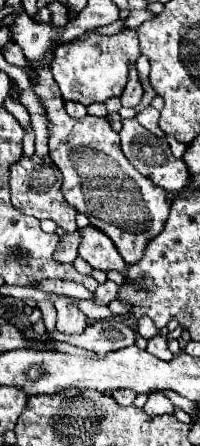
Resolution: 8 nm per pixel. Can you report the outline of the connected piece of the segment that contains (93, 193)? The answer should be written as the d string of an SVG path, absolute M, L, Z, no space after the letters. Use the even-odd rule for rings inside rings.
M52 52L44 56L44 66L34 70L28 62L28 70L36 72L38 76L34 92L44 102L44 108L52 122L50 158L64 176L62 194L74 210L86 214L90 224L114 242L118 254L128 266L132 266L132 262L140 262L140 258L144 256L144 246L148 246L148 242L156 238L156 234L160 234L160 230L164 228L170 210L168 194L166 190L160 190L160 186L156 186L154 182L148 182L148 178L144 178L128 162L128 158L120 150L120 136L112 130L108 118L84 116L78 120L66 114L60 90L52 80L50 60Z

